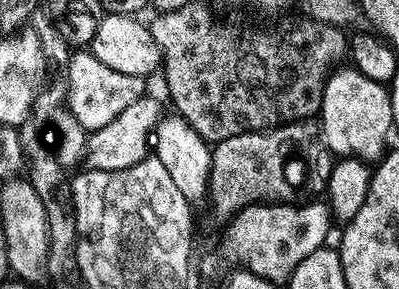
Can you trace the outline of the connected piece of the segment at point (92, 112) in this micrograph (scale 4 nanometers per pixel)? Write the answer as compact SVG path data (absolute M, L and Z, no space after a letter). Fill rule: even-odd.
M90 50L73 51L68 63L68 103L67 111L72 112L85 132L91 134L102 130L109 122L114 122L126 106L138 102L146 94L145 77L134 74L118 74L118 70L110 70L110 66L102 66L98 58Z

